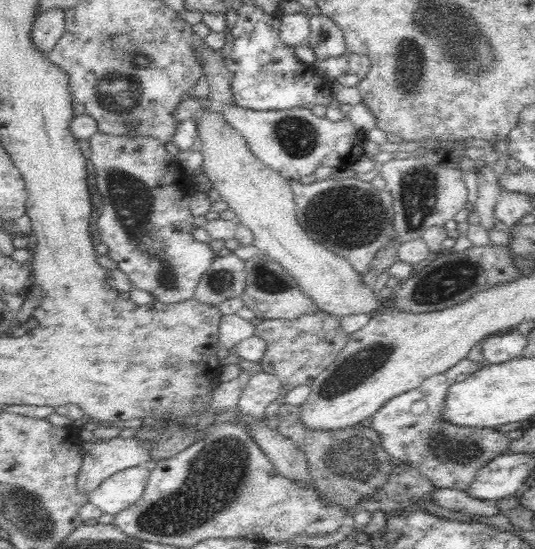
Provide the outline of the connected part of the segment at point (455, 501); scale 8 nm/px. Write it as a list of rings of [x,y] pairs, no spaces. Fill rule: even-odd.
[[[433,488],[433,499],[441,508],[458,510],[469,516],[497,516],[500,508],[494,501],[477,499],[454,488]]]

